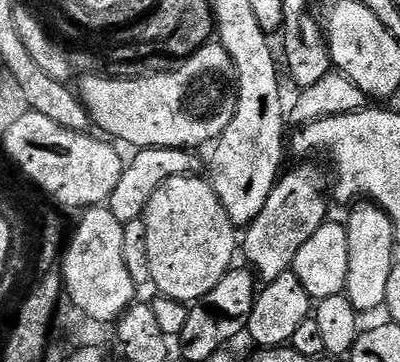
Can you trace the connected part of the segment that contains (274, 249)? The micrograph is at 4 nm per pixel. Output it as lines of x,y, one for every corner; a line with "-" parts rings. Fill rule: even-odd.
296,164
292,171
281,173
276,187
270,192
270,200
262,204
262,212
254,216
242,234
242,254
248,257
247,265
254,271
255,277
261,283
273,282
278,276
289,273
294,264
294,256
298,256
298,248
318,232
318,228
329,217
328,202
324,199
324,174
312,164

